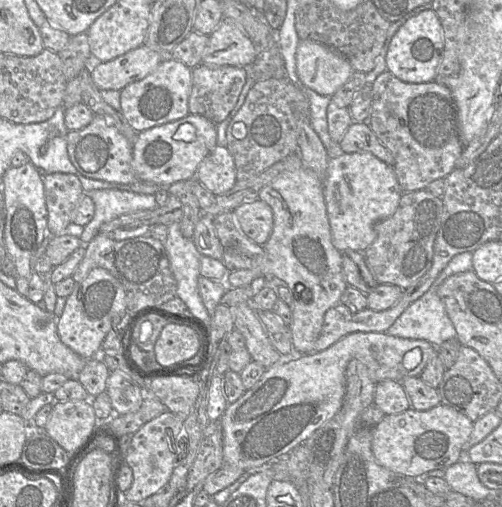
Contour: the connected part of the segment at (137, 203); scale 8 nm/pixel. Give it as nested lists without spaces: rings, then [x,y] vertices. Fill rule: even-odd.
[[[94,189],[84,192],[95,204],[92,220],[82,228],[74,230],[82,244],[87,244],[99,232],[101,225],[122,215],[141,210],[155,209],[155,196],[120,189]]]

